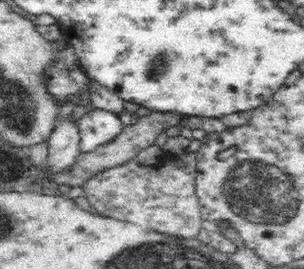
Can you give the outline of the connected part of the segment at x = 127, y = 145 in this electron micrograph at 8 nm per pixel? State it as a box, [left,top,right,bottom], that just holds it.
[52,112,181,187]

